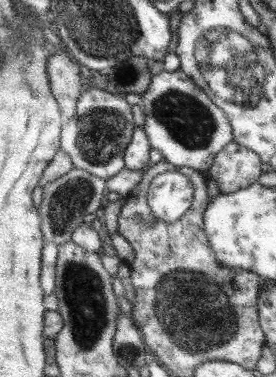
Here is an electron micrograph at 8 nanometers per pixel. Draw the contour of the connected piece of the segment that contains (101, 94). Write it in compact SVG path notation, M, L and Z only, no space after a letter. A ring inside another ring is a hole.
M90 86L82 92L77 112L63 125L62 151L71 158L75 170L107 181L126 168L125 151L139 122L133 107L120 94Z

